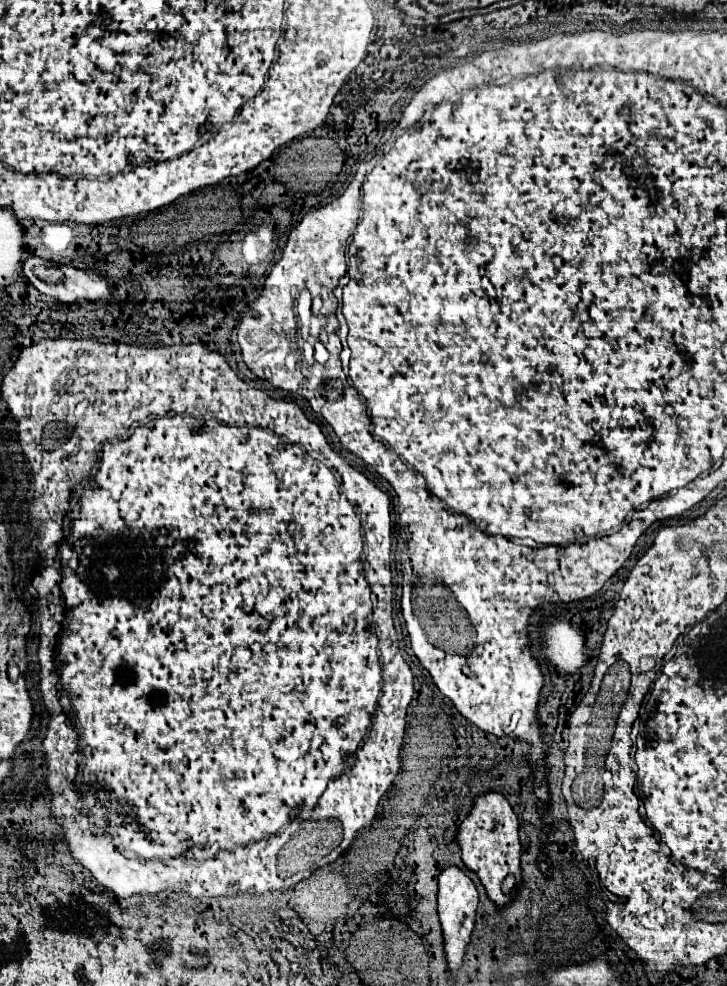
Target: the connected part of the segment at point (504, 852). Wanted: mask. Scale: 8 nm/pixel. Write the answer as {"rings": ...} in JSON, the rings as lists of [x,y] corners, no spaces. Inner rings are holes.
{"rings":[[[497,790],[477,796],[471,812],[467,814],[467,818],[463,818],[463,822],[457,828],[457,842],[461,846],[461,858],[465,866],[477,872],[483,886],[487,888],[489,898],[497,906],[505,906],[513,898],[503,890],[503,882],[507,880],[507,876],[511,876],[515,884],[521,882],[521,868],[519,868],[521,844],[519,844],[517,830],[519,830],[519,822],[515,812],[507,802],[507,798]]]}

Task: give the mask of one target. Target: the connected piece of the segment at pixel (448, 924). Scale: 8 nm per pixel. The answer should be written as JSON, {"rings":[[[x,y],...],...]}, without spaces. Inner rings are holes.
{"rings":[[[457,866],[443,868],[437,882],[439,882],[439,894],[437,894],[439,896],[439,918],[441,918],[441,926],[443,926],[445,952],[447,952],[447,960],[449,960],[447,966],[449,966],[449,970],[459,970],[463,954],[465,954],[465,946],[471,940],[479,896],[477,896],[477,888],[475,888],[473,880],[465,874],[465,870],[461,870]]]}

